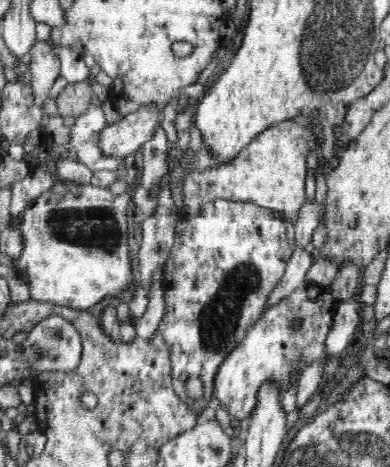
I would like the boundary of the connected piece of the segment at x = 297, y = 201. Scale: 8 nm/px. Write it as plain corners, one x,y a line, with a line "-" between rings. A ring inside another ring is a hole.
283,121
266,128
256,136
235,158
202,172
193,170
182,187
182,209
185,218
195,218
203,205
215,199
253,202
257,206
281,213
293,224
305,204
305,176
307,155
316,148
317,136
305,125

